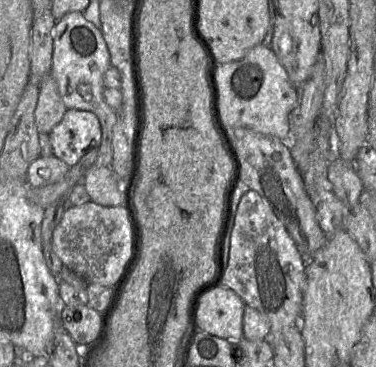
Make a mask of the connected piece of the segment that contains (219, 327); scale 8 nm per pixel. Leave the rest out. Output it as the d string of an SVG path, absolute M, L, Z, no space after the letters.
M223 286L204 293L196 310L199 331L233 344L243 337L245 306L234 291Z

